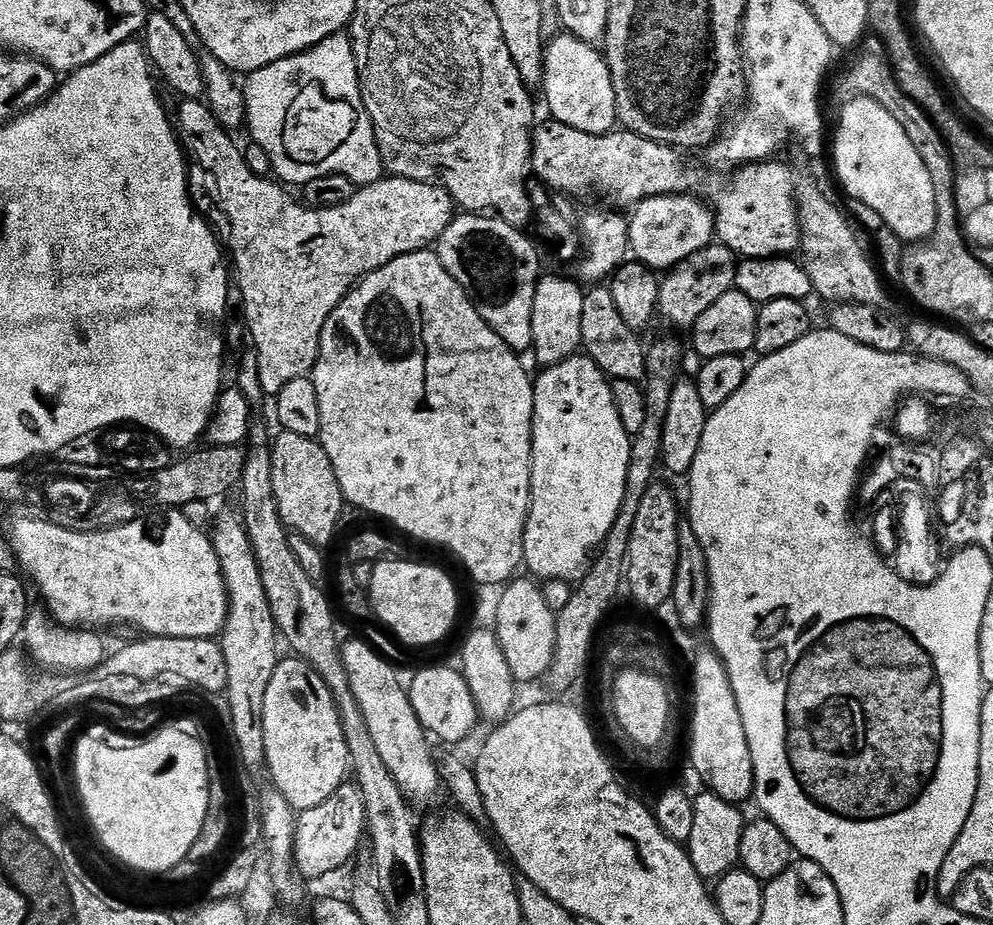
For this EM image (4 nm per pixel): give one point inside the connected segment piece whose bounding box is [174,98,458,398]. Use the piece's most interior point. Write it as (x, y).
(296, 264)

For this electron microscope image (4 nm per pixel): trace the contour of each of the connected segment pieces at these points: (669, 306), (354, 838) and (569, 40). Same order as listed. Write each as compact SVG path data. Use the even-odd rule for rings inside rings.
M713 242L707 244L698 254L690 254L675 268L671 269L660 281L660 293L656 311L659 319L666 323L673 324L676 328L690 330L722 298L722 294L733 291L736 286L736 266L738 257L724 244Z
M345 782L340 785L334 794L322 806L314 806L310 810L299 813L296 818L296 833L294 834L294 854L292 859L296 866L296 871L305 881L316 880L319 876L328 876L331 872L336 872L356 851L360 848L361 840L365 837L366 825L364 822L364 803L362 794L356 788L355 783Z
M559 34L545 47L542 91L551 119L586 134L604 136L617 127L617 96L614 94L612 75L603 53L576 36Z

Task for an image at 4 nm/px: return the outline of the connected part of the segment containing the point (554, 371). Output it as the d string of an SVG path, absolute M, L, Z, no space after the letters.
M587 354L549 364L541 372L532 385L532 504L524 531L524 564L541 581L576 582L588 571L610 534L610 526L614 526L614 518L618 518L618 506L622 506L622 494L626 494L632 437L626 434L622 418L618 418L609 377Z

